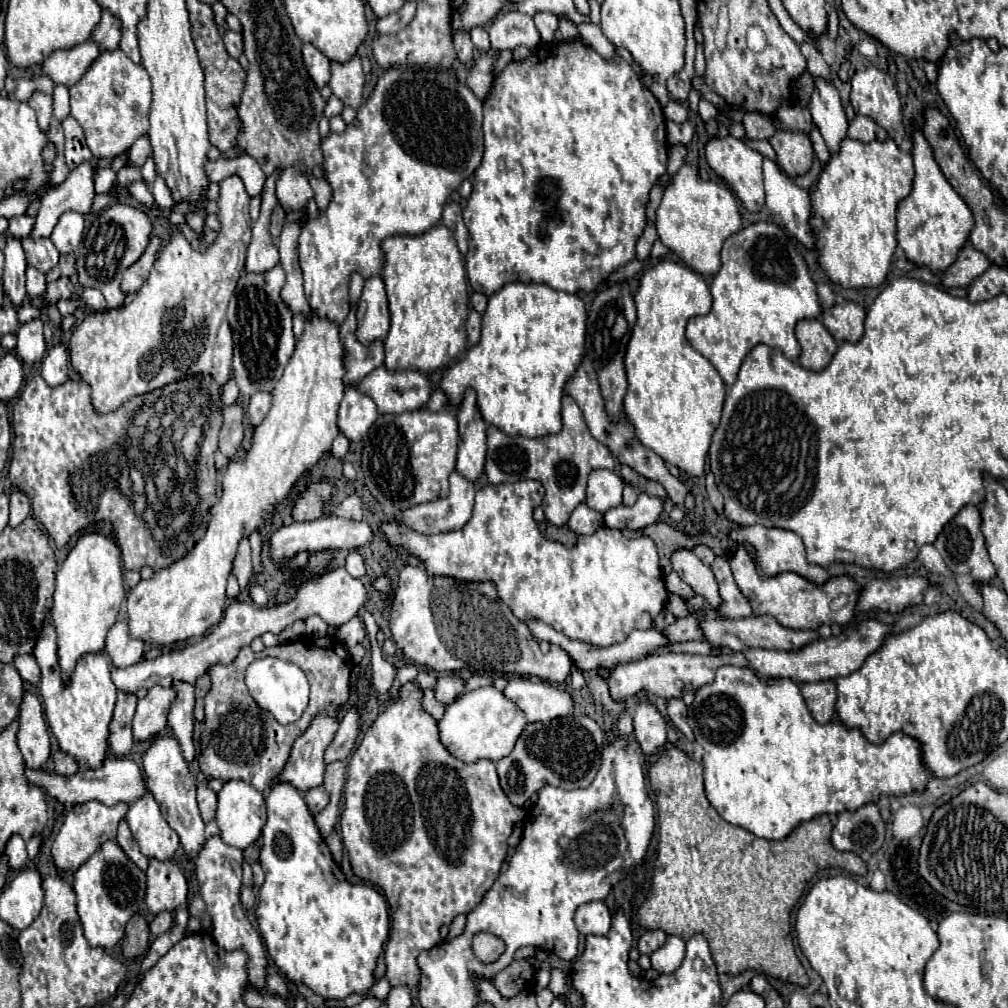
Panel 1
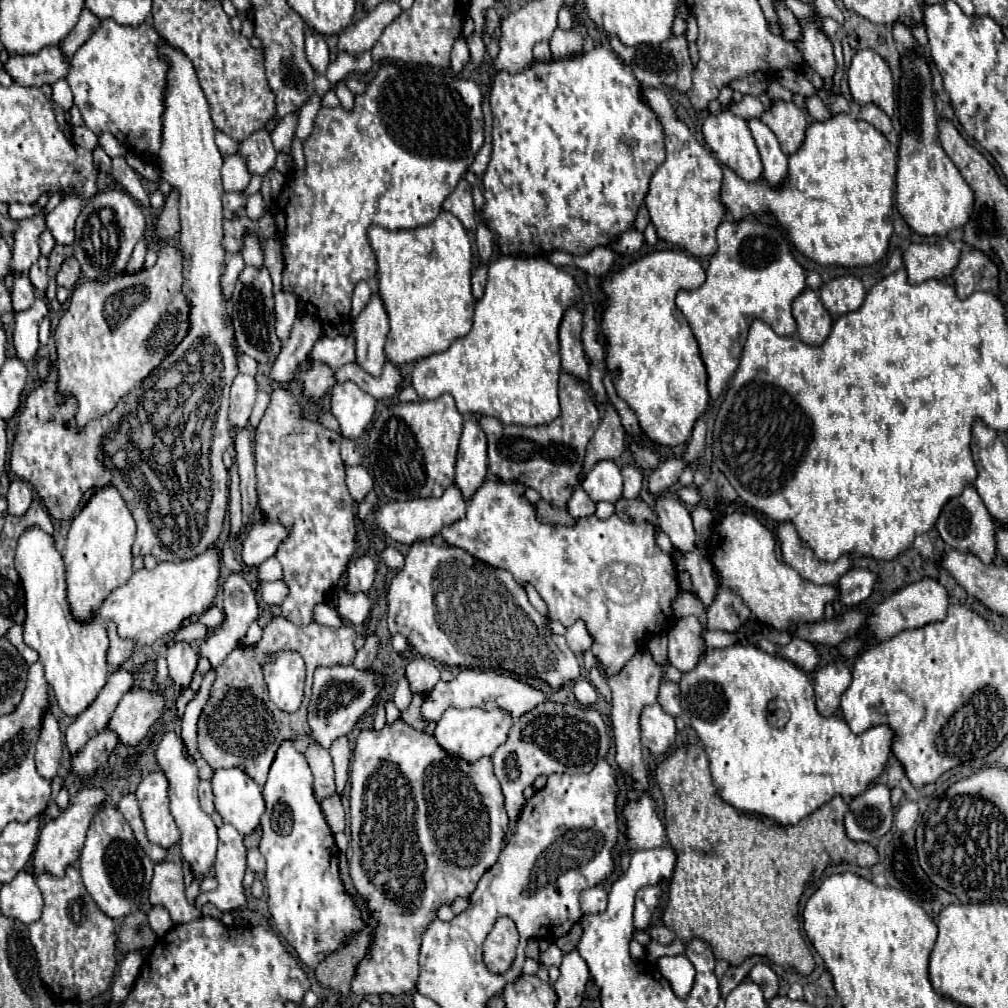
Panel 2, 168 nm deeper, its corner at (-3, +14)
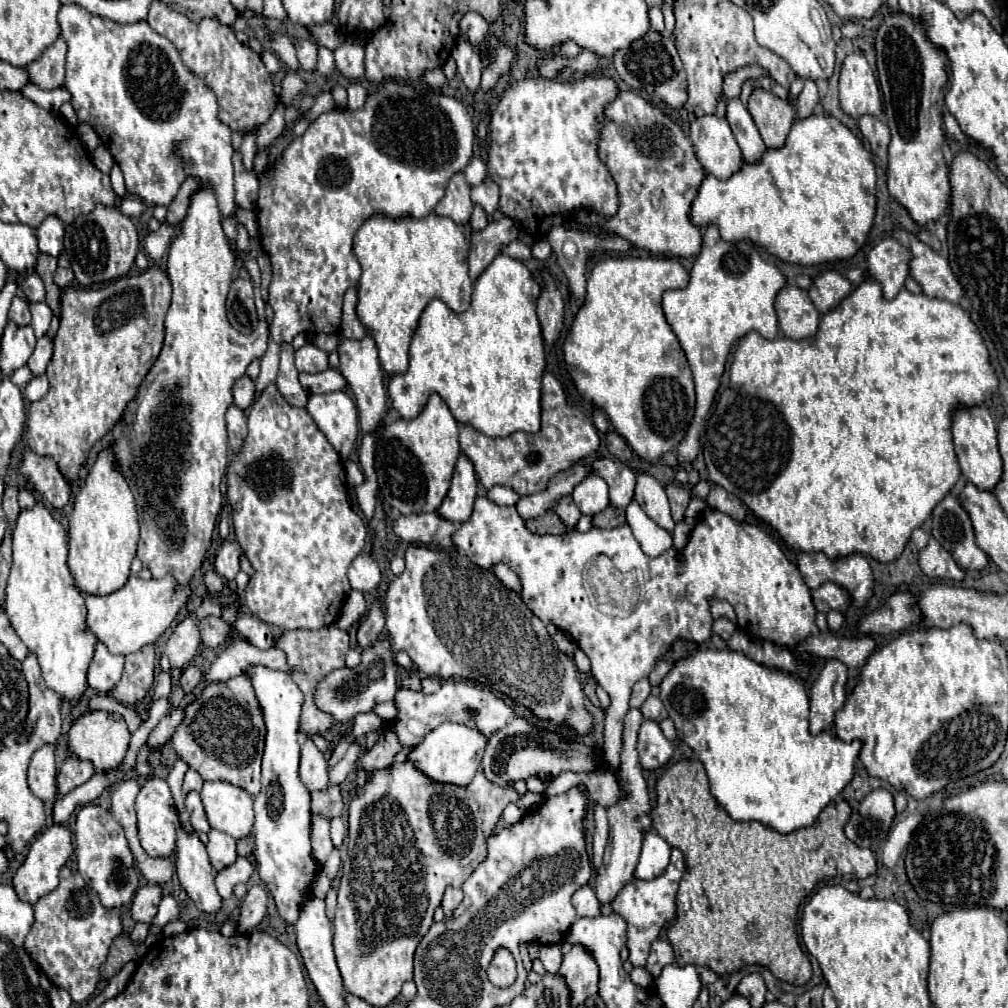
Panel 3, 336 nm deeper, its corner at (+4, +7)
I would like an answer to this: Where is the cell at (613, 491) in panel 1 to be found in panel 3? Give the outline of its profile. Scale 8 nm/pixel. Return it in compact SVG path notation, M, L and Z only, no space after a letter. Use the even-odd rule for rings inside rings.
M594 473L588 475L580 485L576 485L572 497L584 515L596 515L610 505L608 483Z

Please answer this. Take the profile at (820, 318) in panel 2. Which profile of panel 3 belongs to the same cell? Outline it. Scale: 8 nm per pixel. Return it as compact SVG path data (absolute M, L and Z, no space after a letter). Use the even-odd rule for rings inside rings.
M786 285L776 297L780 329L790 339L810 339L816 335L820 313L808 293L796 285Z

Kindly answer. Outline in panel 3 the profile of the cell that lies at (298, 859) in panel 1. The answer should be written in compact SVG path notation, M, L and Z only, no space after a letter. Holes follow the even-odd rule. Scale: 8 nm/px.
M250 667L248 675L256 689L264 721L266 721L266 749L262 757L262 791L256 795L254 811L254 859L258 863L258 873L262 883L274 897L278 915L288 923L296 925L300 907L310 899L310 889L320 873L318 861L312 857L310 847L310 793L300 781L298 775L298 757L300 757L300 707L302 693L294 685L292 677L286 671L272 671L266 667Z

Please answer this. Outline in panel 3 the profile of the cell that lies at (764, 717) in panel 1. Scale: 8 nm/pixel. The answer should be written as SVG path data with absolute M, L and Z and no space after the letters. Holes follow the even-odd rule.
M700 647L694 655L678 661L672 671L662 679L660 683L660 699L664 701L664 707L668 709L668 715L670 719L674 721L676 729L678 729L678 735L698 753L700 761L704 763L704 769L708 767L708 781L710 781L710 793L714 795L714 799L728 811L728 815L734 819L734 821L760 821L762 825L778 831L778 833L792 833L794 829L800 829L800 827L810 827L816 817L820 815L820 811L852 781L854 777L854 769L856 769L856 761L858 761L858 755L860 755L860 749L862 749L862 743L860 739L852 741L852 743L844 743L842 739L838 737L832 737L830 733L818 733L818 735L812 735L810 729L808 729L808 695L806 695L806 689L804 685L788 675L786 671L776 671L772 667L764 667L764 665L758 665L756 661L748 659L744 653L738 653L738 651L730 651L730 649L724 649L724 651L718 651L718 649L710 649L710 647Z

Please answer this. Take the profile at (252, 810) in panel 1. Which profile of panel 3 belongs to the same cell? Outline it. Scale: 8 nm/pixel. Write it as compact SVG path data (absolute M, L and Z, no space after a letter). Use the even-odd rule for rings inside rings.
M206 781L200 797L212 829L224 831L234 839L252 833L252 797L244 789L226 781Z

